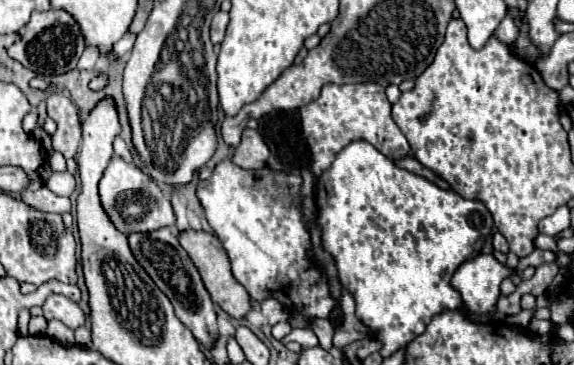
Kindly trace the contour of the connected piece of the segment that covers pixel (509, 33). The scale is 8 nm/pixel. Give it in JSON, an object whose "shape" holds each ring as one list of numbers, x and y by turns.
{"shape":[[504,17,504,19,502,19,502,23,498,25,498,31,496,31,496,35,498,35,498,39,502,39,504,43,512,45,512,49,516,51,514,43,516,43,516,35,518,35,518,29,516,29,516,25,514,25,514,21,512,21,510,17]]}

